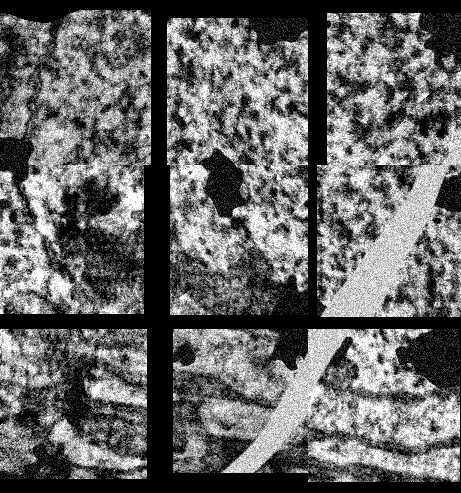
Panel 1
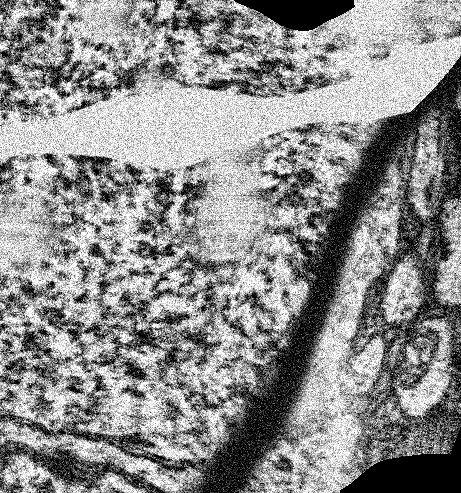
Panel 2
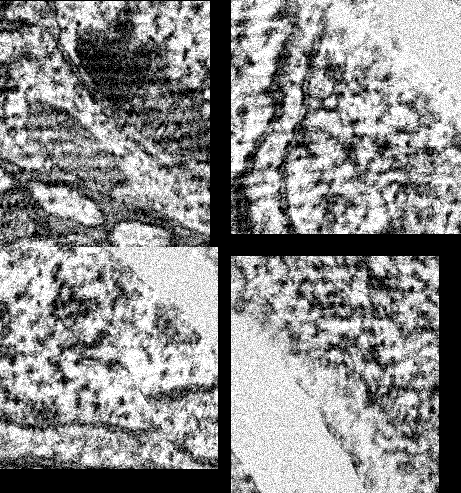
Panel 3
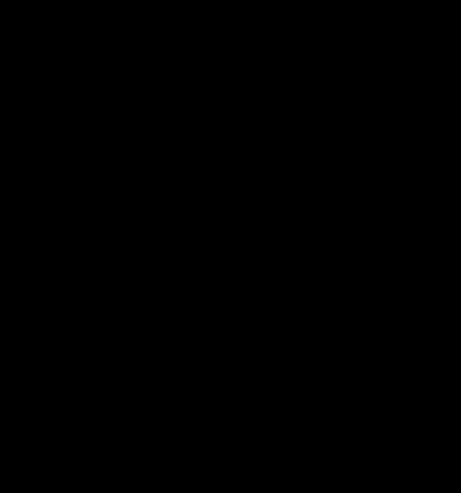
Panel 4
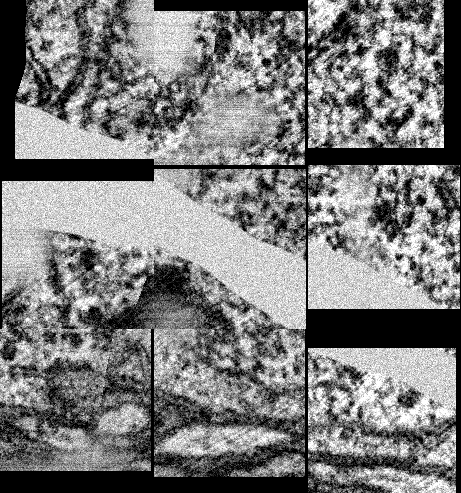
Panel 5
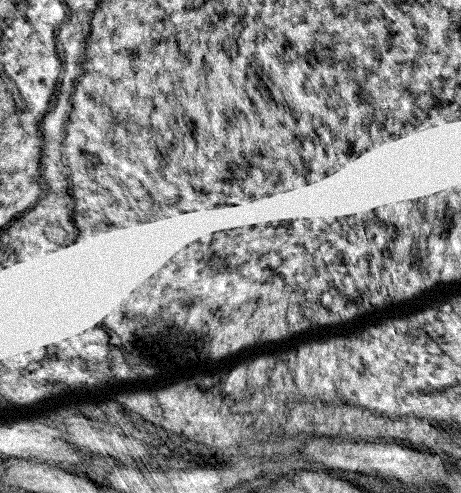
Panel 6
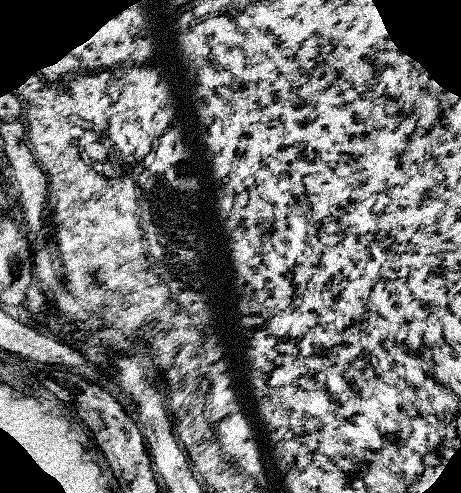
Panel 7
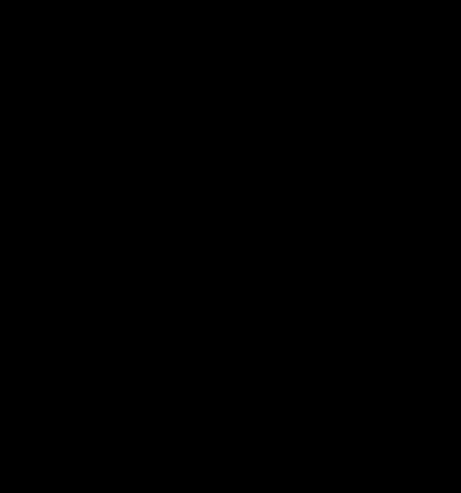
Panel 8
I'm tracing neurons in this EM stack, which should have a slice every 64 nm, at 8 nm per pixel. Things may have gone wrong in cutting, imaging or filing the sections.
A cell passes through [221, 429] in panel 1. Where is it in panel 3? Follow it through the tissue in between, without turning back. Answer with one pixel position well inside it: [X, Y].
[138, 240]

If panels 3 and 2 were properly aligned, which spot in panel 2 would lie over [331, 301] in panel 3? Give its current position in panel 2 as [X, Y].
[94, 176]

